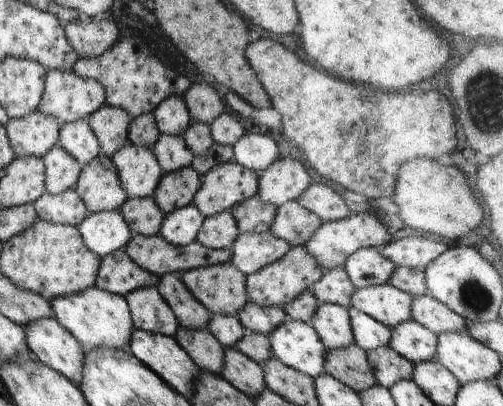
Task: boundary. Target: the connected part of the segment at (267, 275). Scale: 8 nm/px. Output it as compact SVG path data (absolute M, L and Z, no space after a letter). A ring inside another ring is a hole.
M303 246L290 248L288 254L284 254L280 260L276 260L274 264L268 264L266 268L262 268L260 272L250 274L246 280L246 292L248 301L256 306L276 306L284 307L290 304L304 292L308 290L316 282L323 278L325 272L316 264L316 260L306 252Z

